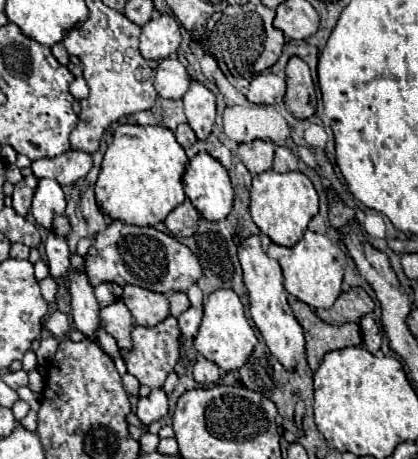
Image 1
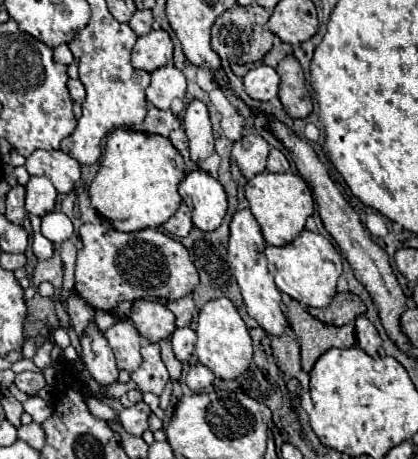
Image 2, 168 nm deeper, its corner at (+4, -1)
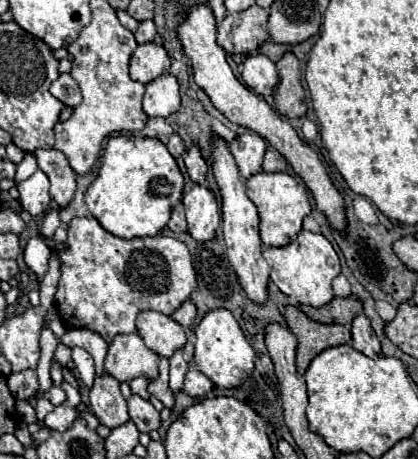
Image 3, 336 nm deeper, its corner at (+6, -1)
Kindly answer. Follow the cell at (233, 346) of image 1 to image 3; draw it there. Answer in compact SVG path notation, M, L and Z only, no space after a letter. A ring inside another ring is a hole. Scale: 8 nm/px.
M213 309L209 311L203 321L199 323L195 341L195 363L201 373L205 373L217 387L221 389L233 389L239 387L253 371L255 363L255 351L247 343L239 323L227 309Z

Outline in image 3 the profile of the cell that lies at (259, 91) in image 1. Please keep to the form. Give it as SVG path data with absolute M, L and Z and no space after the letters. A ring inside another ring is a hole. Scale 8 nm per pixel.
M255 53L255 55L245 57L241 77L243 77L245 85L261 97L269 97L273 93L277 79L279 79L275 63L263 53Z

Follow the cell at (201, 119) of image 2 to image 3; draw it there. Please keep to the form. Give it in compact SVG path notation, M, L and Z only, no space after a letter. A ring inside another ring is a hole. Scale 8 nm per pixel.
M195 145L187 151L185 167L187 167L187 173L193 179L193 183L197 183L197 185L205 185L207 183L205 181L207 179L207 163L205 163L205 159L201 157L201 153L199 153L199 149Z

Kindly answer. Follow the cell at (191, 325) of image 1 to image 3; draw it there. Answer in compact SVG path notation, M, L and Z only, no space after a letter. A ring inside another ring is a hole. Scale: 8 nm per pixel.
M175 351L175 355L169 359L171 369L169 369L169 387L173 393L179 393L183 387L183 377L187 373L187 361L183 359L183 351Z

